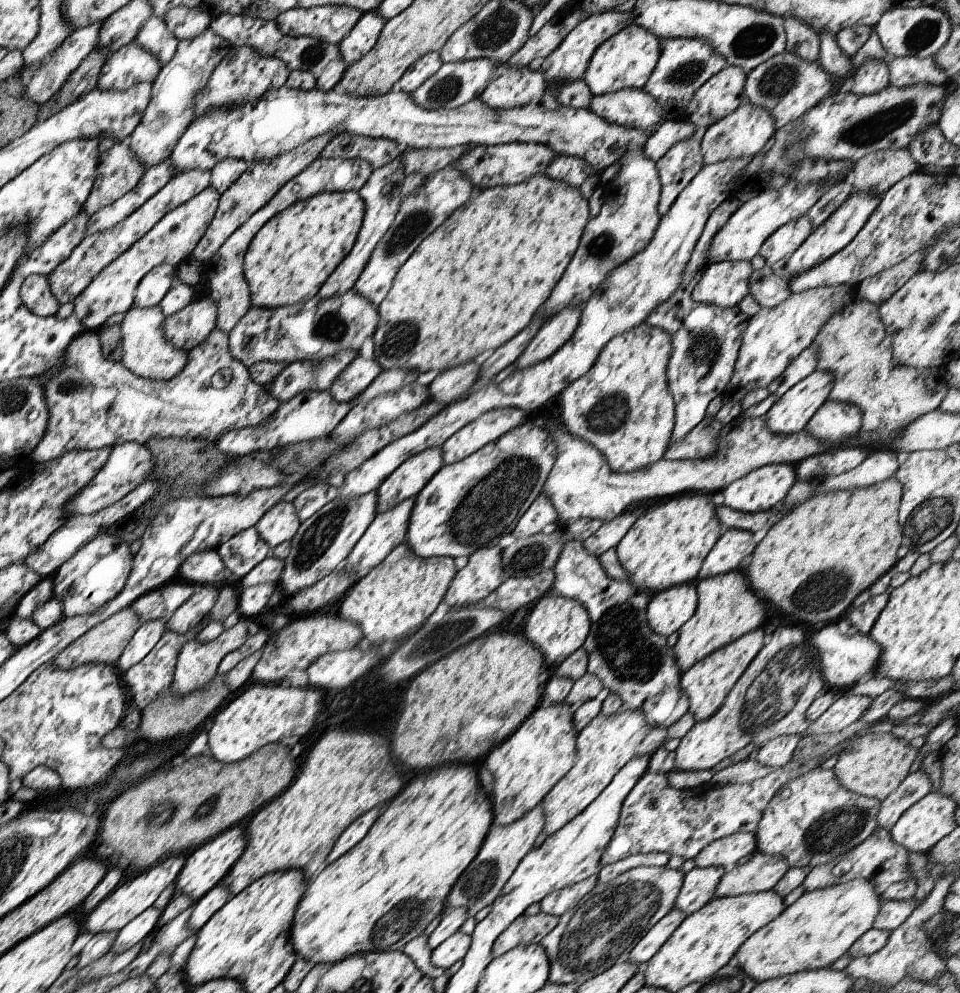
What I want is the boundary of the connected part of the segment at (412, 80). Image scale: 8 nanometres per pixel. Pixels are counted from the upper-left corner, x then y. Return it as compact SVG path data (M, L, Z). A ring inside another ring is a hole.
M438 51L427 52L415 60L406 72L395 82L392 90L404 91L411 95L443 65Z

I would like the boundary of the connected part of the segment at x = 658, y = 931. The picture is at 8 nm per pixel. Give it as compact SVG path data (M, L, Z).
M672 909L638 941L638 944L630 951L628 961L638 964L647 963L686 917L686 913Z

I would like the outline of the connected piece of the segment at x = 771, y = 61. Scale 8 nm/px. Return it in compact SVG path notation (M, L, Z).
M784 52L769 58L747 75L743 94L747 102L770 111L777 131L786 123L800 119L812 107L828 98L827 94L834 89L831 76L819 62L810 62L794 53Z

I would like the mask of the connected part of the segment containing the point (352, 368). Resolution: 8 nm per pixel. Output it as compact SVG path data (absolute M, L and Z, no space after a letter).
M359 355L343 368L343 371L332 381L329 391L338 402L350 402L378 376L381 372L377 360L363 358Z

